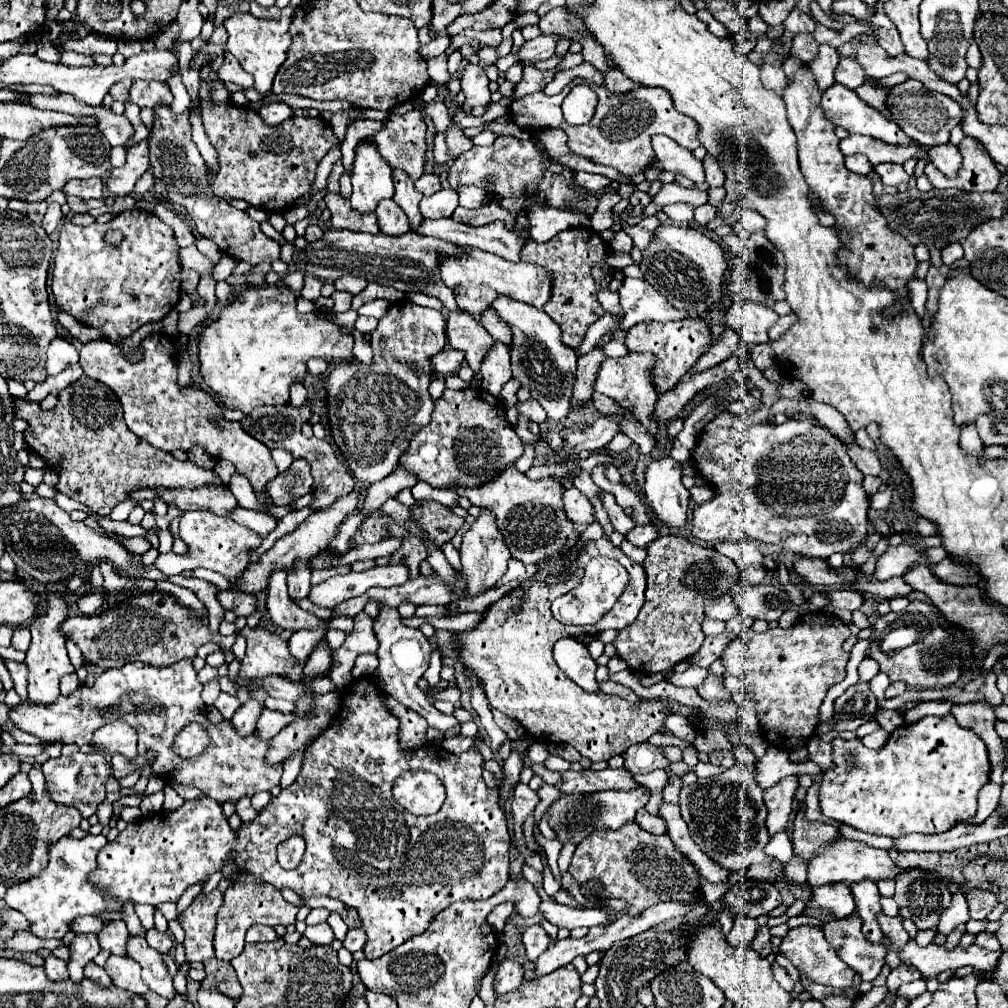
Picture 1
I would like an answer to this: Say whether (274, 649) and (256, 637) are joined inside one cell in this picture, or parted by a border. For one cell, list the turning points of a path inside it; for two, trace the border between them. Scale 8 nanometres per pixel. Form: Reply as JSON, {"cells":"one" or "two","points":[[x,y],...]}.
{"cells":"one","points":[[268,638]]}

